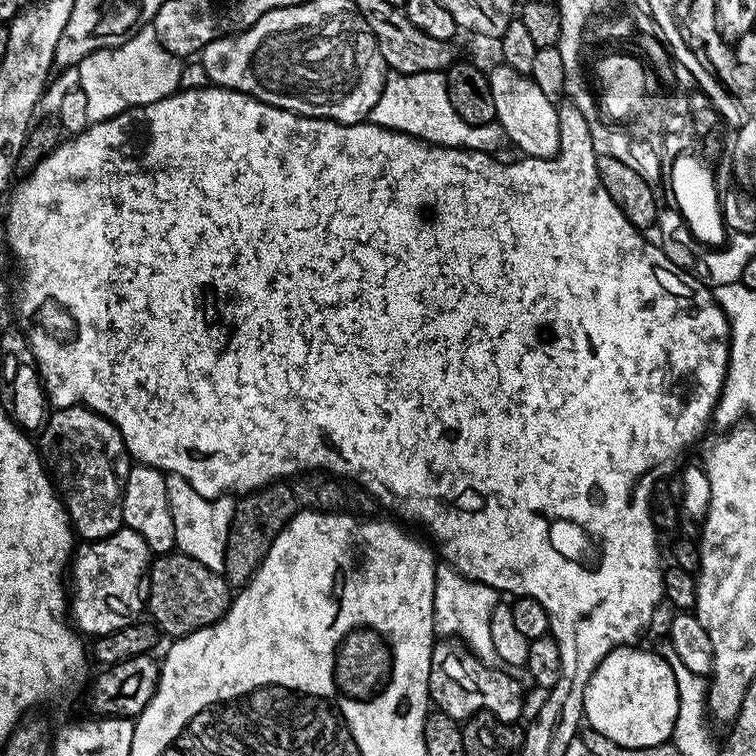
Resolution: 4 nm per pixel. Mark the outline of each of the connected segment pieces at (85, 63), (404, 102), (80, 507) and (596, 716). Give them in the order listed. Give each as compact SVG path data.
M150 22L141 25L134 35L127 37L113 49L100 49L91 52L76 67L78 85L86 94L87 118L91 123L109 120L127 108L148 105L150 102L160 101L164 97L172 96L180 87L182 78L181 59L172 56L161 47L157 38L157 31Z
M409 72L385 79L370 120L379 128L392 128L443 148L468 148L472 152L492 154L497 151L500 140L502 144L502 133L495 123L474 126L458 118L454 106L450 106L447 79L440 72Z
M77 406L53 411L39 436L38 451L54 477L75 535L84 542L100 542L96 540L107 541L121 531L124 515L120 501L124 499L130 457L119 430L100 413Z
M625 646L614 648L590 678L586 686L584 699L584 720L587 727L593 732L610 738L610 742L618 742L618 746L627 748L645 748L667 744L672 739L672 728L676 724L678 714L678 686L674 682L674 670L660 657L659 651L647 652L641 646Z

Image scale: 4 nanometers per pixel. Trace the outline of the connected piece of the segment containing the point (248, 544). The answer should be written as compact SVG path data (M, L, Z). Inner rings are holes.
M273 482L239 497L232 525L228 531L223 577L232 586L243 586L262 566L274 538L296 515L298 505L291 487L284 482Z

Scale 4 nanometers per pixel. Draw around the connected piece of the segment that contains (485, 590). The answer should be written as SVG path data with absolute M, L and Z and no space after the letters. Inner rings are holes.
M437 563L434 582L434 626L444 638L455 638L463 642L473 656L483 664L495 665L494 642L490 638L490 614L494 614L498 603L495 588L486 586L477 580L466 578L457 568L449 564Z

